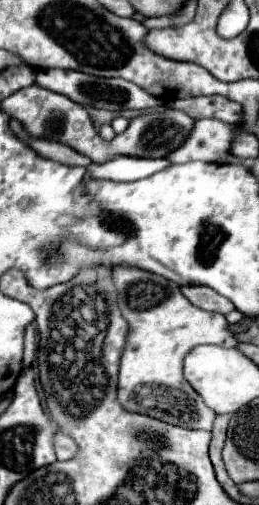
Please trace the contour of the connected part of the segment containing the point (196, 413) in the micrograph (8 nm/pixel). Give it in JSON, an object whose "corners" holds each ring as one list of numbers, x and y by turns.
{"corners":[[117,267,113,283,119,295,119,309,129,325,117,383,117,399,129,413,149,415,169,425,185,429,211,429,215,413,187,385,183,377,183,357,195,345,213,343,235,347,239,341,229,331,229,321,221,313,209,313,191,305,179,291,179,285,153,277,153,273]]}

